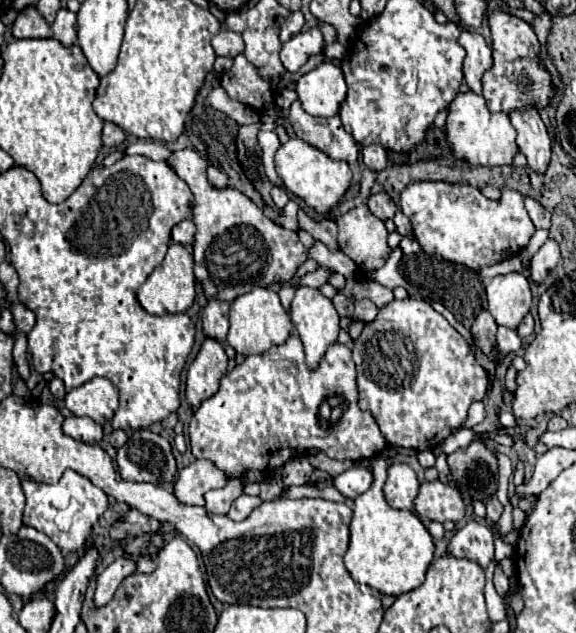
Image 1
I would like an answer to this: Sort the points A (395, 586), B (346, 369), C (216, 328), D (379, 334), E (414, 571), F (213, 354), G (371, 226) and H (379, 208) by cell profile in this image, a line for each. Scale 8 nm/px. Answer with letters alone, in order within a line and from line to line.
A E
B
C
D
F
G
H

